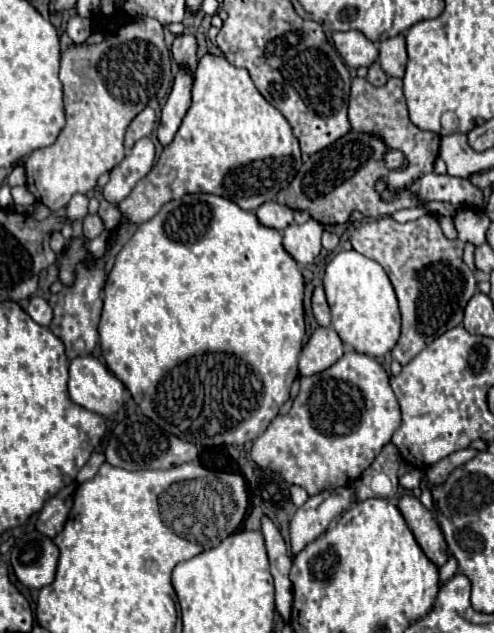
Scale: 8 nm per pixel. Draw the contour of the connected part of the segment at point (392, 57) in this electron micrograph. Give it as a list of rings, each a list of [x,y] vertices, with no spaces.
[[[398,34],[394,38],[388,38],[380,44],[380,56],[378,56],[378,62],[382,66],[382,70],[388,74],[388,76],[394,76],[394,78],[402,78],[404,76],[404,68],[406,68],[406,42],[404,42],[404,36]]]

